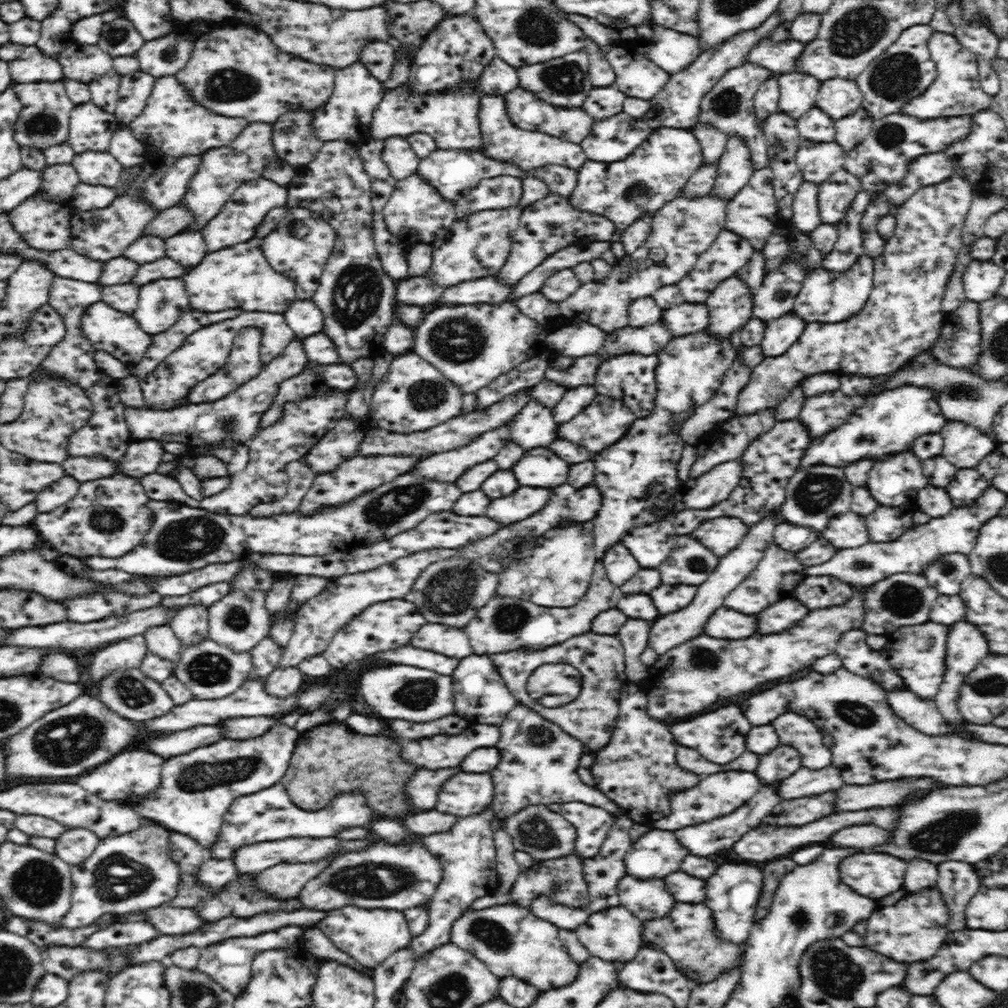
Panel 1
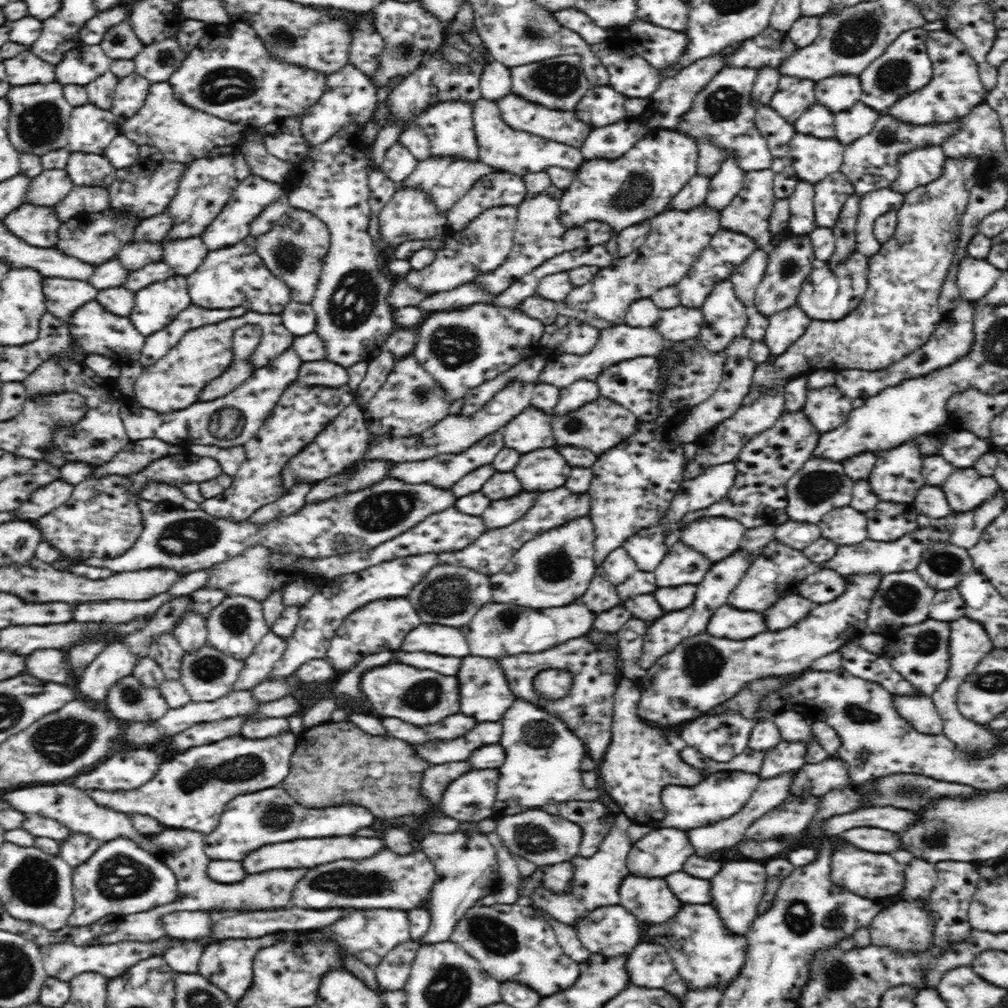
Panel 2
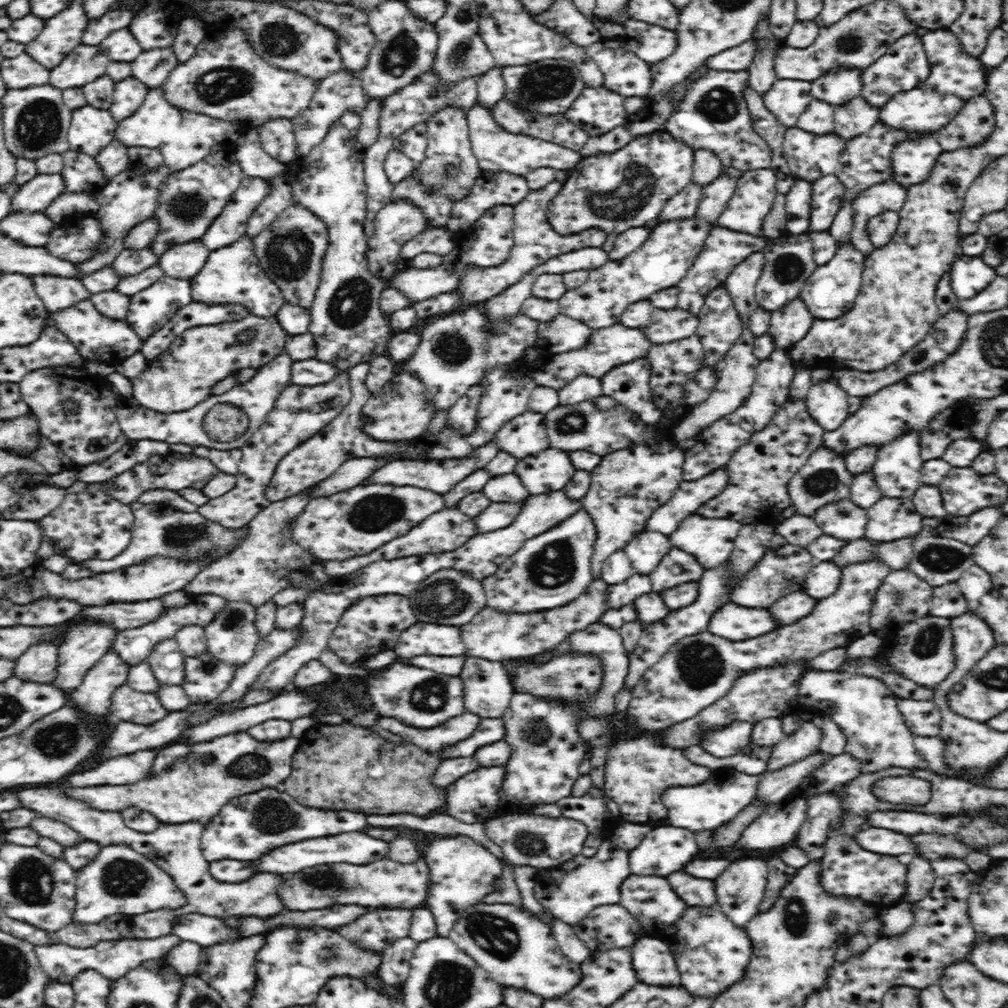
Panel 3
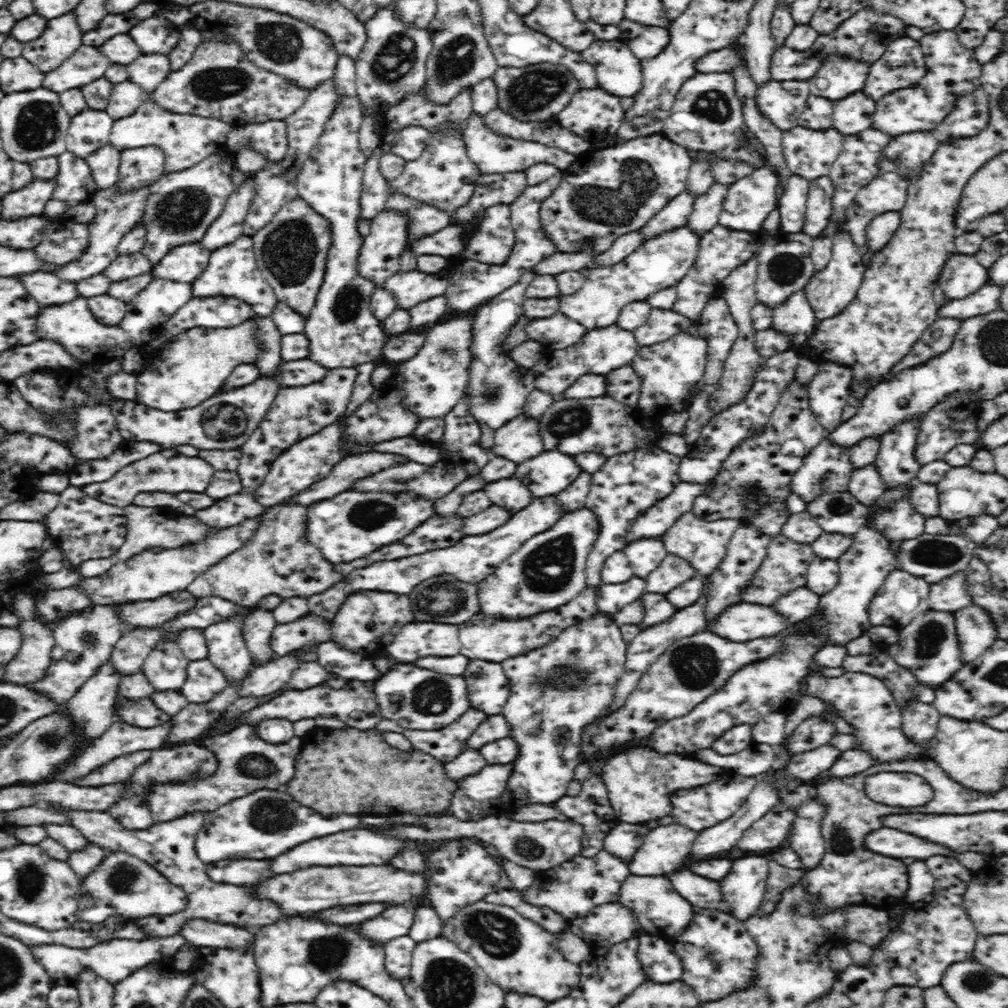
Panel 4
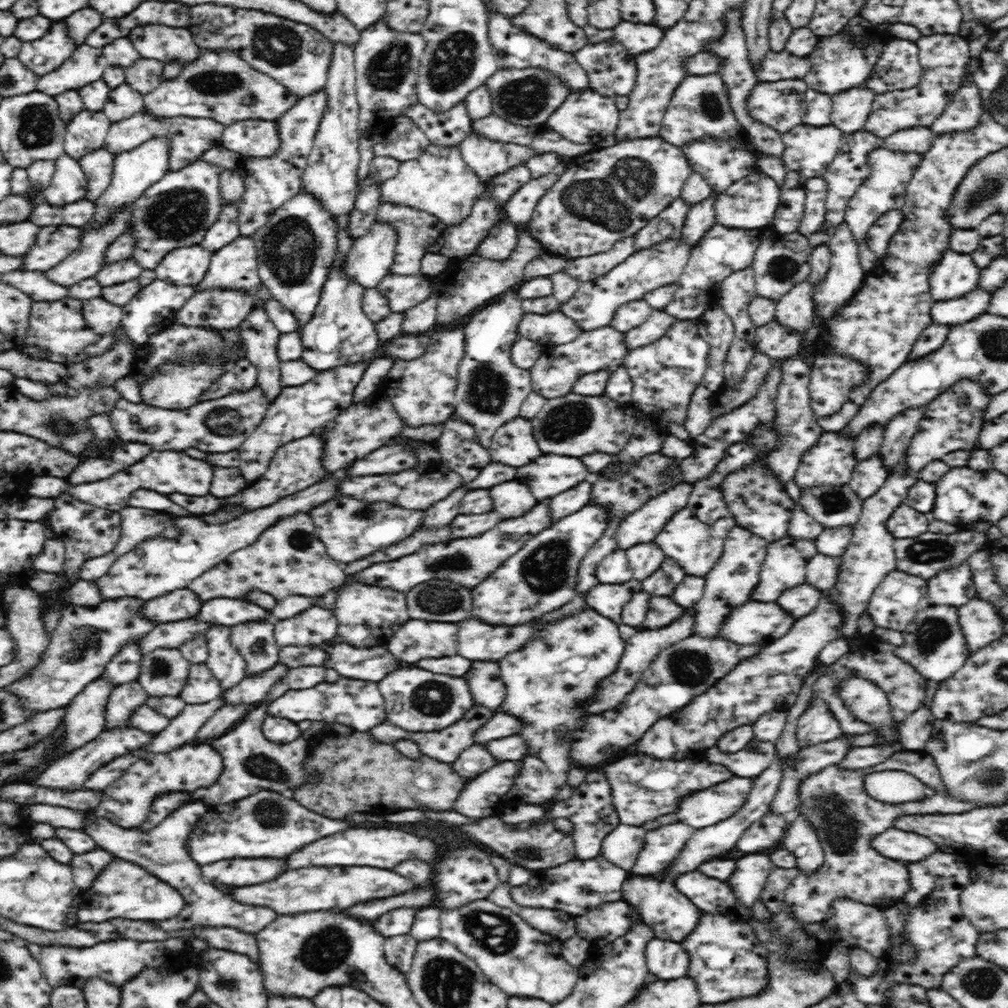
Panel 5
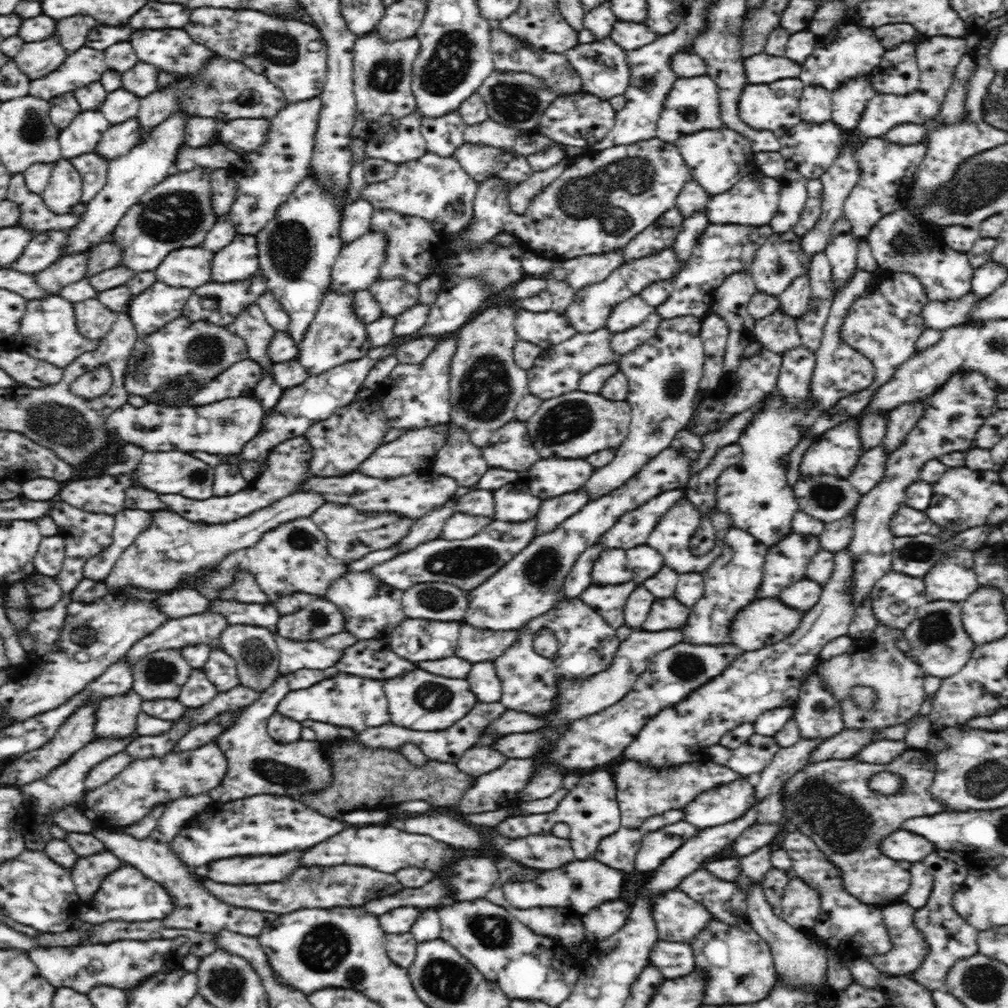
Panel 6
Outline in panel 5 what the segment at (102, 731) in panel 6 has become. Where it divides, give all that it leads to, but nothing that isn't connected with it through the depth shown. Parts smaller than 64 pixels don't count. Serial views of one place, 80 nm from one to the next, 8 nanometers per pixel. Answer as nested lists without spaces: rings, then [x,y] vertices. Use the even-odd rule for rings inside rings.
[[[138,680],[112,688],[105,710],[105,730],[128,728],[130,716],[149,696]]]

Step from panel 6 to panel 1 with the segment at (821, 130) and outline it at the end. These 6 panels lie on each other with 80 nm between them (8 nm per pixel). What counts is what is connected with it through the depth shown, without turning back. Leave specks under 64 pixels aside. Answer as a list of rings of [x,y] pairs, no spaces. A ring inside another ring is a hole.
[[[802,139],[795,152],[795,161],[803,174],[804,181],[817,185],[842,169],[845,158],[844,149],[835,140],[814,142]]]

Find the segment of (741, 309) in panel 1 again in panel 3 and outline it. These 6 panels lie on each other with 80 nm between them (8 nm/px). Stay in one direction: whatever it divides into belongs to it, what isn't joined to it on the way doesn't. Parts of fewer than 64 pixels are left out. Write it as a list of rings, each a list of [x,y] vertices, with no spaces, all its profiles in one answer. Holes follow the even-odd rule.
[[[722,285],[706,296],[698,316],[700,324],[696,334],[702,342],[706,363],[717,365],[741,338],[743,331],[726,286]]]

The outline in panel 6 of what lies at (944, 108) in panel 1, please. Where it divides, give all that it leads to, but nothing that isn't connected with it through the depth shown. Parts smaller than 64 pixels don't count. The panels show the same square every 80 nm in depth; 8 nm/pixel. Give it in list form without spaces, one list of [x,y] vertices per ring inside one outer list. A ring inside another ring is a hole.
[[[931,36],[917,42],[917,62],[920,68],[920,87],[912,93],[878,93],[867,101],[858,121],[858,132],[866,138],[880,137],[904,123],[924,124],[934,119],[944,104],[945,96],[955,80],[955,68],[968,54],[966,41],[954,36]]]

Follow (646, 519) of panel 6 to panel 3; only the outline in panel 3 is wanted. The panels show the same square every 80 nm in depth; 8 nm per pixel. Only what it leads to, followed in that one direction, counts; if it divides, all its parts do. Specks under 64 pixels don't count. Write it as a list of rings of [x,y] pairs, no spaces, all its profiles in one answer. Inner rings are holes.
[[[725,466],[716,468],[714,472],[708,473],[708,476],[700,477],[700,480],[683,480],[673,492],[672,498],[651,514],[643,530],[669,535],[678,528],[684,518],[694,514],[707,500],[719,495],[727,484],[728,473]]]

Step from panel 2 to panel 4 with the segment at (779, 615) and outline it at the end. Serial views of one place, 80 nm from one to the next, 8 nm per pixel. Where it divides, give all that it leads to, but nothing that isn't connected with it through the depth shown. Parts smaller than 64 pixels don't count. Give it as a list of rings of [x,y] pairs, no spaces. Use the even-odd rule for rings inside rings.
[[[796,588],[786,596],[780,596],[774,608],[790,618],[790,622],[800,622],[800,618],[812,616],[812,612],[818,608],[818,598],[820,596],[808,592],[808,588]]]

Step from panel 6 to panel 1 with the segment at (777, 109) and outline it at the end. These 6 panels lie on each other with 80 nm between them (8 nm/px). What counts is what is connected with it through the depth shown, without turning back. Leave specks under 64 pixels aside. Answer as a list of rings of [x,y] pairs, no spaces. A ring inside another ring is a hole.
[[[799,72],[781,73],[778,83],[779,109],[795,119],[815,106],[816,95],[822,84],[816,77]]]

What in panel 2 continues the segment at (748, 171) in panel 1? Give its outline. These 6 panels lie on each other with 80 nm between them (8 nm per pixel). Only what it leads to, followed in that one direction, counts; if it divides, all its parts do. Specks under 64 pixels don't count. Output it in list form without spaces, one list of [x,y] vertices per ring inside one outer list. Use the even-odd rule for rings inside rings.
[[[731,154],[725,155],[720,170],[711,177],[709,191],[704,203],[722,209],[740,192],[743,185],[745,170],[742,170]]]

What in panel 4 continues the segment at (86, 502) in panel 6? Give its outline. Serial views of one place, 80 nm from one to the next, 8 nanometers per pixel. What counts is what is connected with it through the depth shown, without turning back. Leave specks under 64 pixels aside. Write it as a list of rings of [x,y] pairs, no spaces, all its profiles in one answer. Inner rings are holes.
[[[162,450],[158,454],[152,454],[152,456],[148,456],[140,462],[126,466],[108,482],[88,484],[88,488],[84,488],[84,490],[92,492],[90,495],[100,498],[100,501],[106,501],[108,504],[119,505],[120,508],[124,508],[124,506],[132,504],[132,500],[135,499],[134,496],[138,492],[204,493],[214,475],[214,468],[202,458],[188,458],[184,454],[178,454],[176,450]]]

